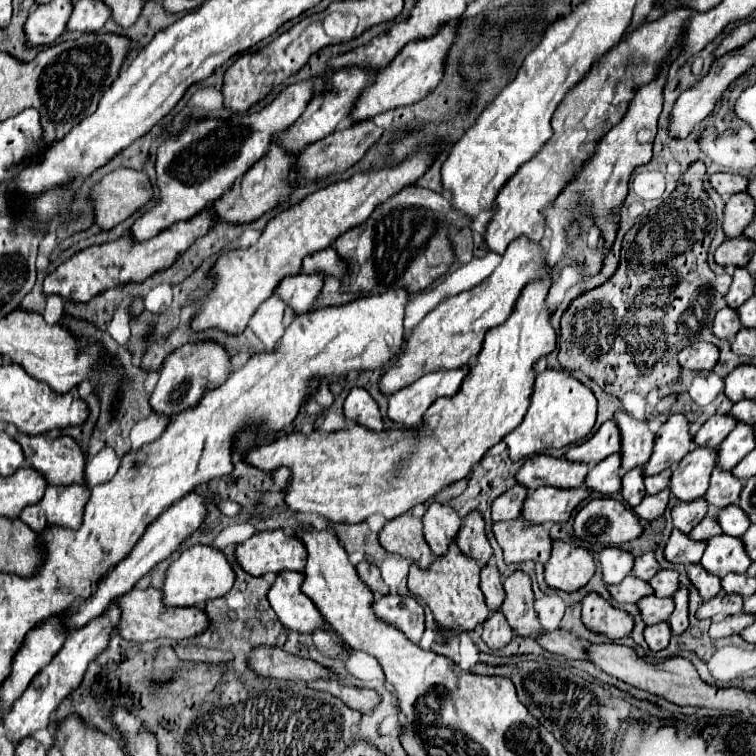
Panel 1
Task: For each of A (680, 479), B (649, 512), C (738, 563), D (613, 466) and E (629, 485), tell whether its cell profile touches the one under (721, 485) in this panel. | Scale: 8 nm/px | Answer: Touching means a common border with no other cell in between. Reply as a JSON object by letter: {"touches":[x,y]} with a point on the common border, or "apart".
{"A":{"touches":[709,481]},"B":"apart","C":"apart","D":"apart","E":"apart"}

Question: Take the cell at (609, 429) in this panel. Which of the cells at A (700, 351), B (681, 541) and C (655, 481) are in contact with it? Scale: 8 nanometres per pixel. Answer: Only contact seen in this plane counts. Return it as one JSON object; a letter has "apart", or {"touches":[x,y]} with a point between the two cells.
{"A":"apart","B":"apart","C":"apart"}

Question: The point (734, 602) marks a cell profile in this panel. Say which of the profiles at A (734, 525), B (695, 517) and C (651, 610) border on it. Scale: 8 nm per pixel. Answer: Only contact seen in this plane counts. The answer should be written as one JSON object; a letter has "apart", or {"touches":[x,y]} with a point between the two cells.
{"A":"apart","B":"apart","C":"apart"}

